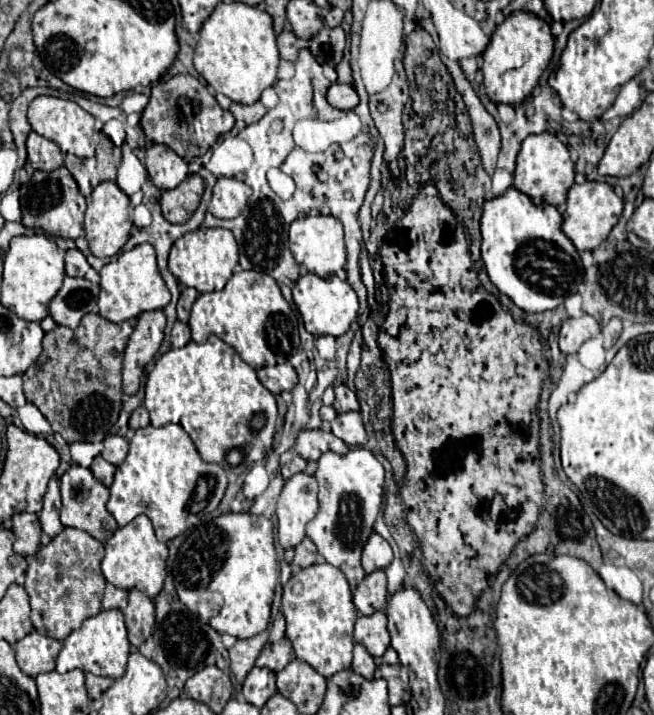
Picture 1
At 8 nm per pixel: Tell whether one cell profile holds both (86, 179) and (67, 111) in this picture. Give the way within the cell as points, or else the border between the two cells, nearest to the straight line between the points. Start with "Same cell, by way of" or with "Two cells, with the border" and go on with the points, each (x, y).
Two cells, with the border (63, 153), (73, 153), (73, 155), (82, 158), (93, 157), (95, 155), (95, 145), (91, 141), (91, 135), (93, 135), (93, 123), (97, 125)

